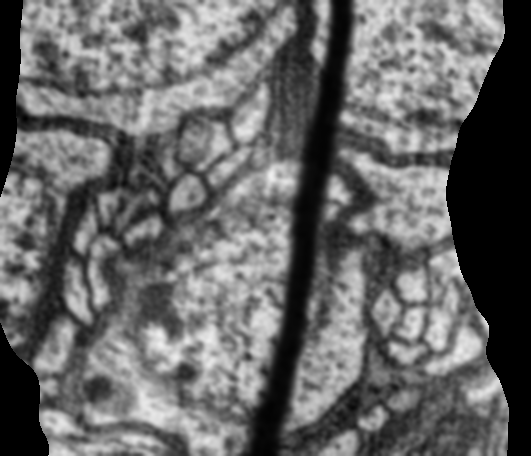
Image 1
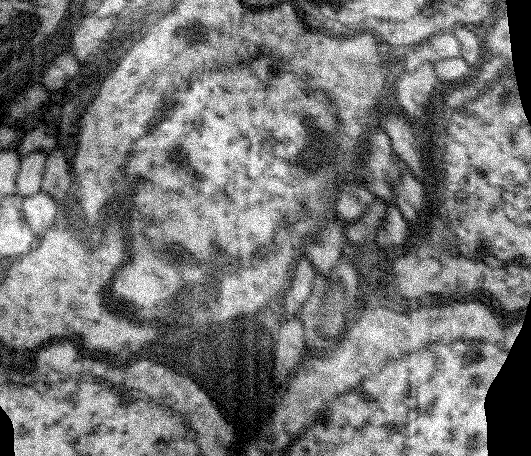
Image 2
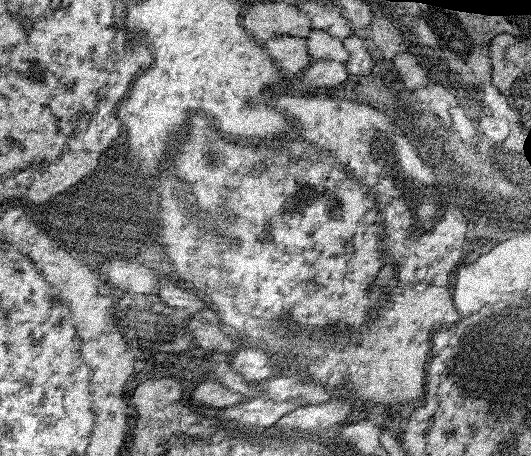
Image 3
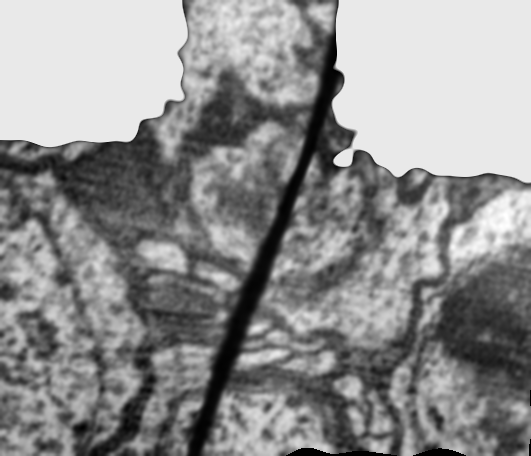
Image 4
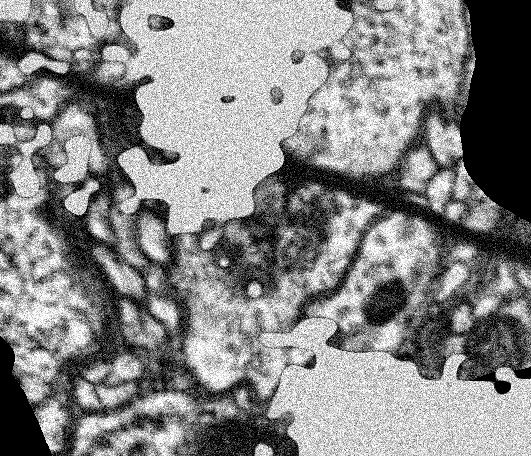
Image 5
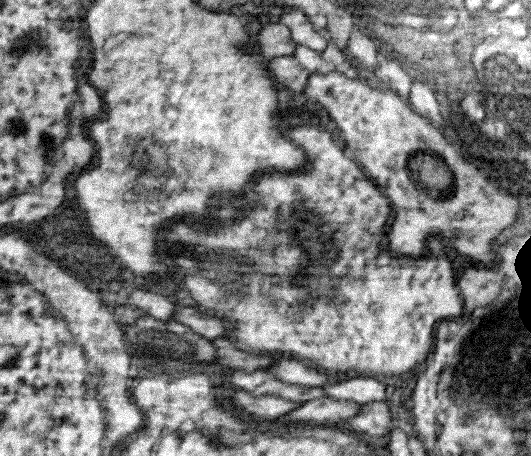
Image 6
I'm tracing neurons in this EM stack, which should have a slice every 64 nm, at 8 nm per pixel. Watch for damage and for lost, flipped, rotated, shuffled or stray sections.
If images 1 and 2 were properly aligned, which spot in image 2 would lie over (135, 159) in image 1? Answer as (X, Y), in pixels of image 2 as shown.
(380, 282)

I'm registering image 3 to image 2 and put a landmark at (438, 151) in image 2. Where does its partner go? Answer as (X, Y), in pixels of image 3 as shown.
(292, 450)

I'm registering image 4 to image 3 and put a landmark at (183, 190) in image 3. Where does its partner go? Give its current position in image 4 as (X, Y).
(206, 150)

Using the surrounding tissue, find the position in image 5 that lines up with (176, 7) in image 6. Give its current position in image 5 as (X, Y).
(453, 43)

